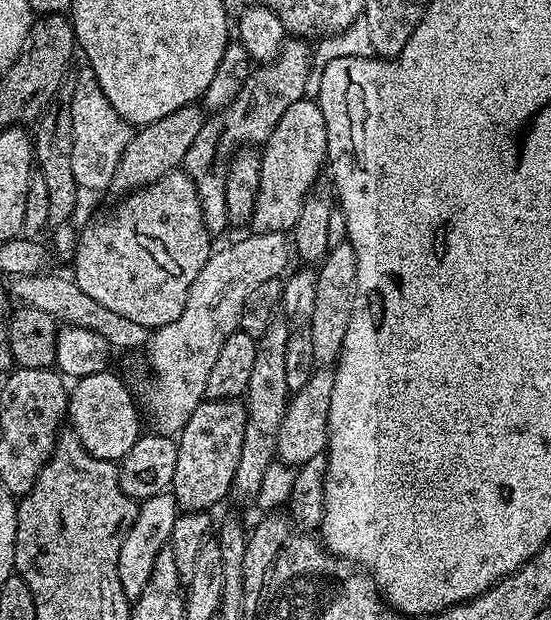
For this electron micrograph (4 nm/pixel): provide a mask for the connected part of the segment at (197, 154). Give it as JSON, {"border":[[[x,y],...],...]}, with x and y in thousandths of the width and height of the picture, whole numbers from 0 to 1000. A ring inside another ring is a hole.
{"border":[[[544,60],[519,61],[503,90],[490,102],[454,113],[446,134],[426,160],[408,174],[381,184],[361,208],[347,240],[339,240],[332,274],[347,285],[361,318],[368,363],[381,381],[394,382],[407,366],[417,365],[408,305],[423,250],[439,234],[477,234],[488,226],[492,215],[499,215],[499,202],[506,202],[506,189],[514,189],[514,182],[521,182],[535,163],[554,158],[557,118],[564,110],[568,92],[563,71]]]}

